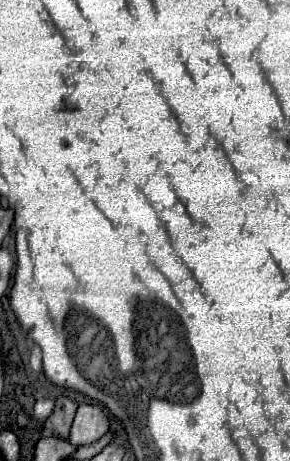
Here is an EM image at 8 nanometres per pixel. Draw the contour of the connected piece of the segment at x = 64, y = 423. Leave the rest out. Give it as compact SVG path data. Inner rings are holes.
M65 396L57 398L55 402L55 410L53 414L47 418L45 422L45 430L49 430L53 436L59 436L63 440L67 440L69 436L69 428L71 428L71 422L75 418L75 410L77 410L77 404Z

